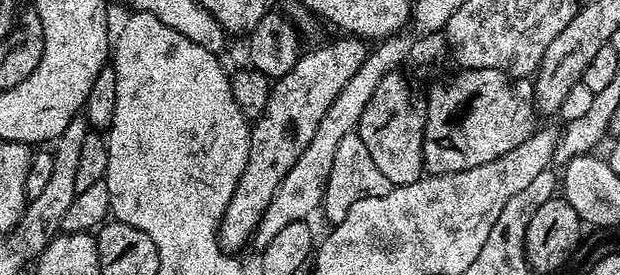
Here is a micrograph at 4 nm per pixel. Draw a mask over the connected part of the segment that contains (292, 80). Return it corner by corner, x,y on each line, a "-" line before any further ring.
339,35
336,41
320,49
311,49
308,53
306,50
291,72
272,84
262,117
251,125
249,159
245,163
245,171
219,223
219,246
224,251
239,251
235,249
254,238
261,215
265,207
269,207
281,179
289,175
293,163
297,163
305,147
309,147
321,119
325,119
325,111
329,111
333,99
341,95
341,87
357,75
357,67
365,63
368,52
369,45
364,38

